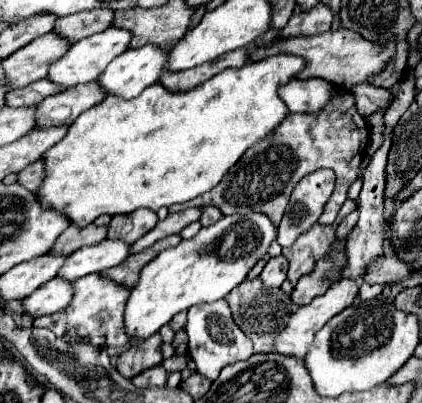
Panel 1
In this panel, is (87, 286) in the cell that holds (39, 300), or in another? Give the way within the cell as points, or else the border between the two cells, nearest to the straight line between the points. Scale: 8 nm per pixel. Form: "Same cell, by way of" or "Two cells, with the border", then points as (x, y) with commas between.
Two cells, with the border (35, 318), (44, 315), (55, 314), (55, 312), (59, 312), (59, 310), (67, 308), (67, 306), (71, 303), (71, 300), (74, 296), (74, 281)

